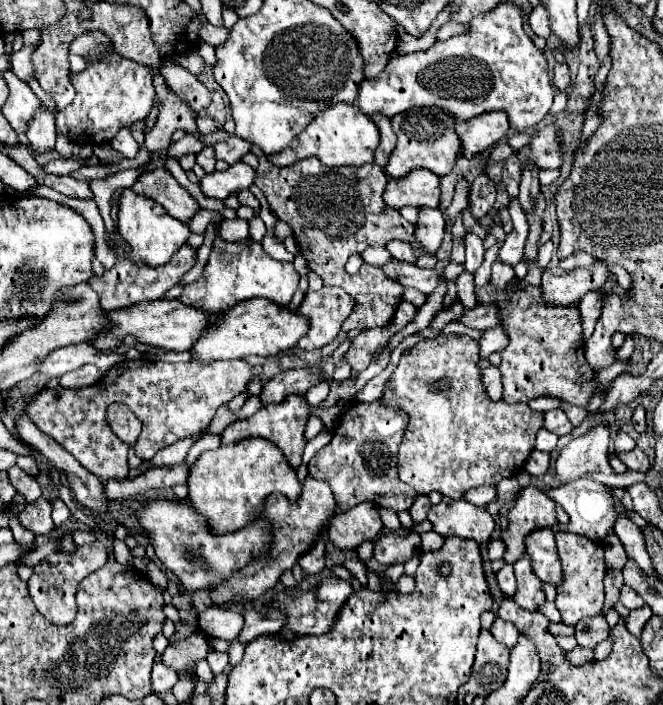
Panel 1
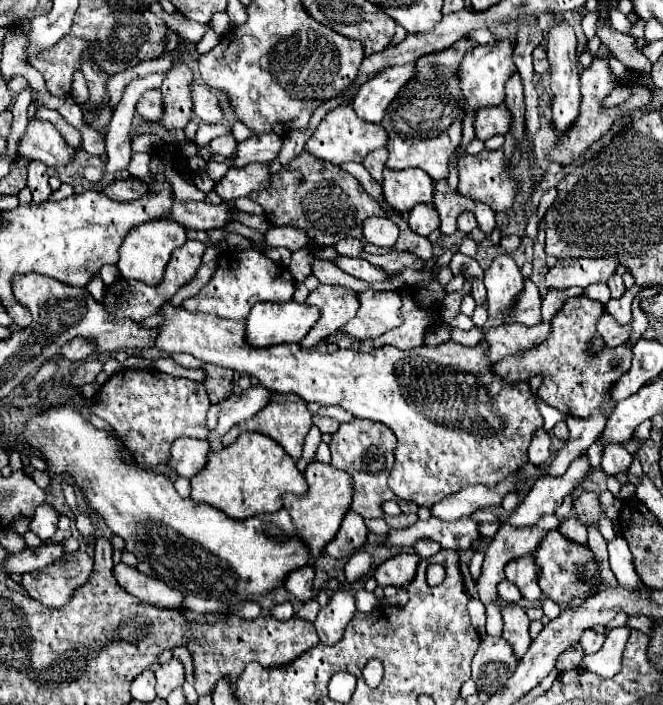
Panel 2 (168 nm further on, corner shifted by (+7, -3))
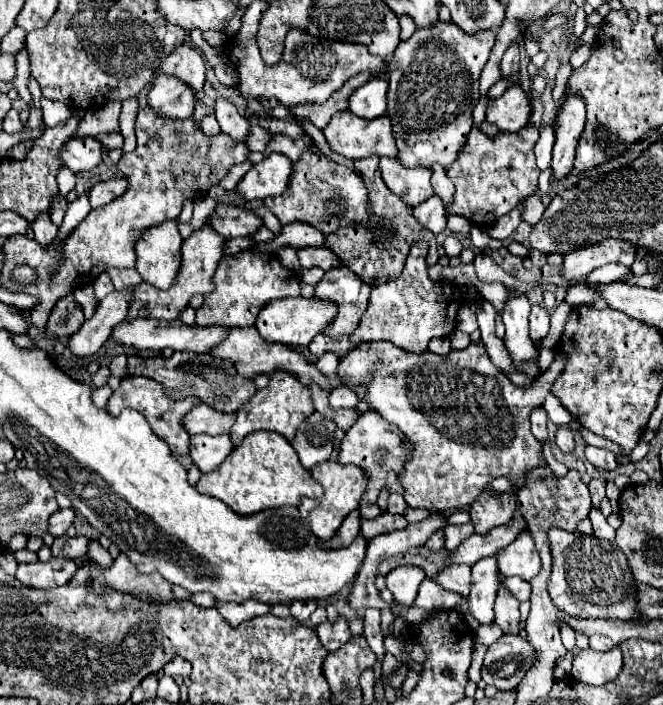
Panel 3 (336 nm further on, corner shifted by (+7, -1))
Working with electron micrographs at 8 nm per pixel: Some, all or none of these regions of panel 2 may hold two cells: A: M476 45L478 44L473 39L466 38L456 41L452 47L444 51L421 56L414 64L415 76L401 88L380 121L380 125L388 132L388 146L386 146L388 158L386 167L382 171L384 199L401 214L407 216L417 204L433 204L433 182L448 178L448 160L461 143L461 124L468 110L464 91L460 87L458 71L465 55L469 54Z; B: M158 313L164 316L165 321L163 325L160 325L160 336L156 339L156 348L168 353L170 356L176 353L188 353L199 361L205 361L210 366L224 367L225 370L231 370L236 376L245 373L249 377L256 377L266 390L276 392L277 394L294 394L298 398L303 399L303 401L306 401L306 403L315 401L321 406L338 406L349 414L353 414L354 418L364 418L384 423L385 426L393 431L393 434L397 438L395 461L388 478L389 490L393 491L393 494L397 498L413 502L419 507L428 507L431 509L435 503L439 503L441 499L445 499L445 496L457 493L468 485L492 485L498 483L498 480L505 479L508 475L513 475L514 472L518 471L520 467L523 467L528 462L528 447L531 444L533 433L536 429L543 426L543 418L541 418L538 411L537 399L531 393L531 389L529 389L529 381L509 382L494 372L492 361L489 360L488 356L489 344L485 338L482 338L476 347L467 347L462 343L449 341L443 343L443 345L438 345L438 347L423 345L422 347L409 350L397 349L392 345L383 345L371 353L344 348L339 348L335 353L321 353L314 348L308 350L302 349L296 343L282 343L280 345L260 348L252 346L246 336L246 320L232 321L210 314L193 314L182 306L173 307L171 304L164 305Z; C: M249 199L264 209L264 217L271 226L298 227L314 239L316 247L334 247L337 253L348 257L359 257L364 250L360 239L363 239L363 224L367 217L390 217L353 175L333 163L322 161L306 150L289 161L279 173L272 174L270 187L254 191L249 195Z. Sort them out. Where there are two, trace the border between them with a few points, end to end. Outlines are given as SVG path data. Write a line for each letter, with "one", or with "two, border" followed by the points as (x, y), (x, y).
A: two, border (386, 166), (393, 169), (417, 167), (434, 180)
B: one
C: two, border (359, 239), (353, 237), (344, 238), (333, 246)

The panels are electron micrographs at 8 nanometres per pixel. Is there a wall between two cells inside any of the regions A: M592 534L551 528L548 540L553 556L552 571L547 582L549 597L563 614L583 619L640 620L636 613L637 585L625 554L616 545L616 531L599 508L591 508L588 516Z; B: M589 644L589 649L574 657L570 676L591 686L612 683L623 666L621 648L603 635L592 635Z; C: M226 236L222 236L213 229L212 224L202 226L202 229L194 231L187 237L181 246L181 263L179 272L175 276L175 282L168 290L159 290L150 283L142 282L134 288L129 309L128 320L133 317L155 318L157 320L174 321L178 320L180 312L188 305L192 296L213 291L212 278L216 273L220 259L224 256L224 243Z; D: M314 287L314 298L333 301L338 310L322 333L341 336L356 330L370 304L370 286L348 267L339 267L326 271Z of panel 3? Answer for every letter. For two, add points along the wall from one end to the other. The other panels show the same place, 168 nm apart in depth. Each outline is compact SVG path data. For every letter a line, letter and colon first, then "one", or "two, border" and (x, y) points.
A: two, border (592, 534), (603, 538), (614, 543)
B: two, border (616, 646), (604, 651), (590, 648)
C: one
D: one

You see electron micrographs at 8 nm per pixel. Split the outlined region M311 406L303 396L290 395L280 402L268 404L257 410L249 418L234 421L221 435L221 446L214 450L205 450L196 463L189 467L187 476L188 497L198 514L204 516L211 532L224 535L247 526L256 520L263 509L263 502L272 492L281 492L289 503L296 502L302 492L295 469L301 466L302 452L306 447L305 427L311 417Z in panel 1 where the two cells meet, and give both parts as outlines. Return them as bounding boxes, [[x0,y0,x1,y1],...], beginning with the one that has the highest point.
[[221,395,311,468],[186,438,302,535]]

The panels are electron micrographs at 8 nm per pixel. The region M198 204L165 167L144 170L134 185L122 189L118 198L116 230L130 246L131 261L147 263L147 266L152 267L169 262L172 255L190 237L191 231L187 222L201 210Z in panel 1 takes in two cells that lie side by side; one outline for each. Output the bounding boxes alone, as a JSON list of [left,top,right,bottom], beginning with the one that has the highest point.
[[131,167,201,222],[117,188,191,267]]

